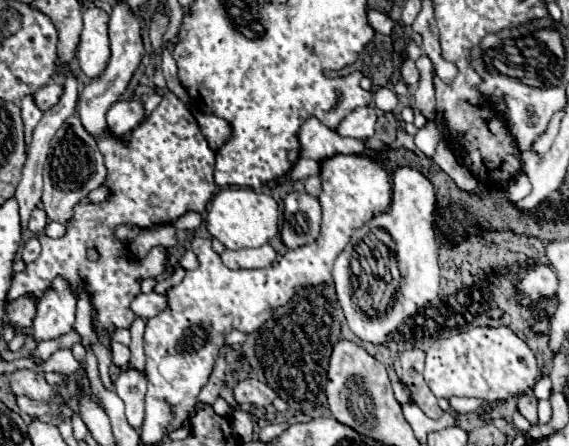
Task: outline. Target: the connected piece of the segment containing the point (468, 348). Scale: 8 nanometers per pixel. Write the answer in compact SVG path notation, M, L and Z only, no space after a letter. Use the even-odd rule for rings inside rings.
M472 328L436 340L426 352L424 380L436 398L490 398L490 394L530 394L540 378L532 350L510 328Z

